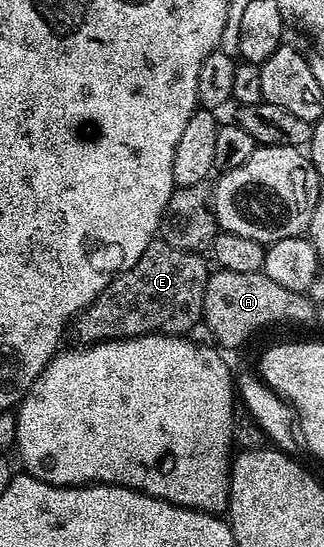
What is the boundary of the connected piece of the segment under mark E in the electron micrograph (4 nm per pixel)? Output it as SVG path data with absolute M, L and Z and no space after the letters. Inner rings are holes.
M155 238L131 268L118 273L86 310L78 313L72 324L72 332L74 328L78 339L75 341L88 345L153 332L161 332L163 336L190 334L202 320L204 290L211 274L202 260L205 259L199 253L168 246L168 242Z

